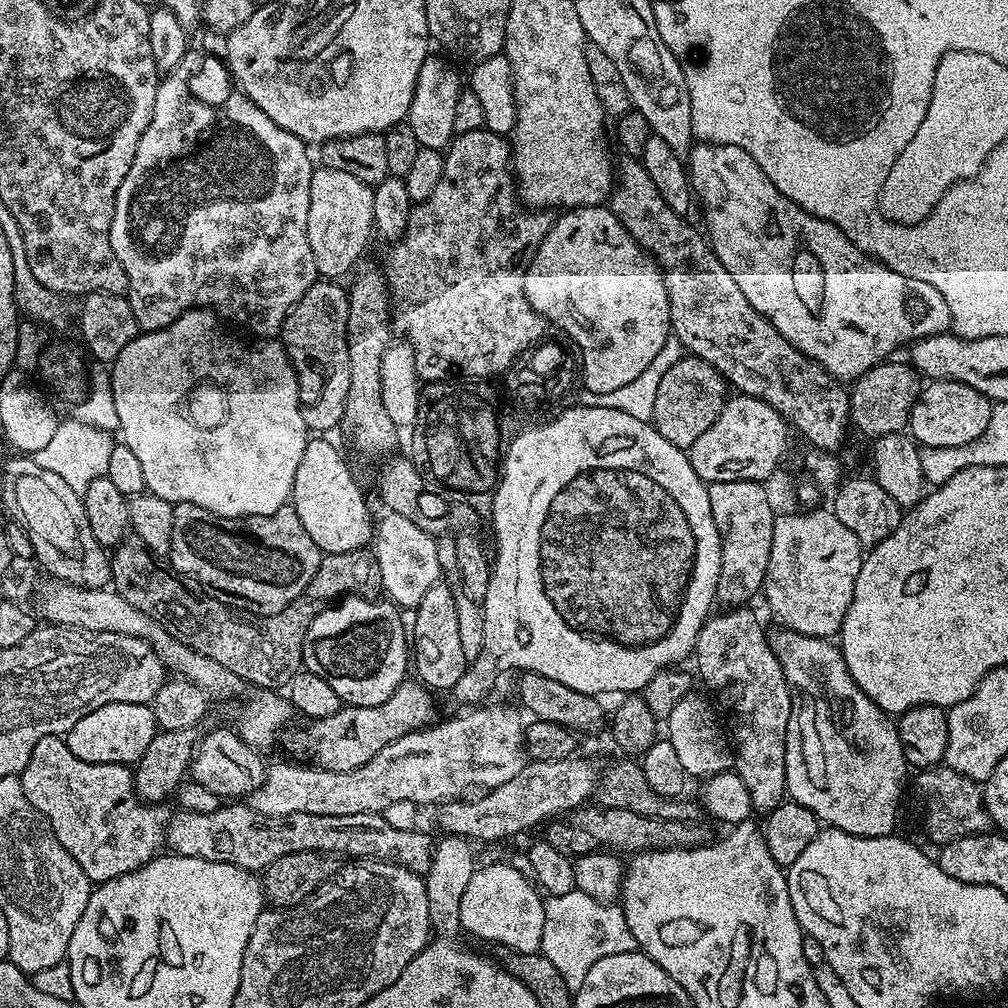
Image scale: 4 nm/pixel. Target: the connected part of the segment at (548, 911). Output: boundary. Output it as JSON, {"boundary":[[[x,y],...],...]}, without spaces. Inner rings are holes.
{"boundary":[[[580,889],[569,894],[548,896],[544,900],[543,930],[538,934],[539,951],[557,967],[569,991],[581,988],[591,966],[600,958],[620,954],[620,944],[608,940],[608,902],[591,898]]]}

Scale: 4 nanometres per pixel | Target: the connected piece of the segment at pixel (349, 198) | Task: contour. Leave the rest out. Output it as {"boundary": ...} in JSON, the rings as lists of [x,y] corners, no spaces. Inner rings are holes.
{"boundary":[[[320,166],[313,171],[310,178],[308,241],[314,254],[317,273],[321,277],[347,277],[361,263],[360,255],[363,254],[368,239],[374,236],[374,222],[373,185],[358,182],[354,174],[346,174],[342,170]]]}

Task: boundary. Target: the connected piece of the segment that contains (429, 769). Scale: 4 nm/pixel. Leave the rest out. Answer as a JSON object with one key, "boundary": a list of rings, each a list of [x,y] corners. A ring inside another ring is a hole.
{"boundary":[[[492,703],[460,710],[449,720],[441,719],[427,728],[406,734],[382,746],[382,750],[378,750],[366,766],[358,766],[358,770],[335,772],[304,762],[269,763],[262,786],[252,792],[251,806],[258,814],[271,816],[382,814],[386,806],[394,802],[439,806],[446,800],[459,800],[477,790],[502,786],[502,782],[510,782],[514,774],[521,772],[526,763],[526,720],[510,705]]]}

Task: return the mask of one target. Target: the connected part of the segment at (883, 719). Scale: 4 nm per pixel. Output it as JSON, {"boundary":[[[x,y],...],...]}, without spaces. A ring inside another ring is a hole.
{"boundary":[[[785,628],[776,631],[769,635],[769,644],[786,675],[791,692],[790,721],[786,734],[785,791],[789,799],[806,806],[821,823],[830,824],[846,834],[865,840],[891,835],[895,831],[896,812],[908,771],[899,725],[854,682],[845,658],[835,643]]]}

